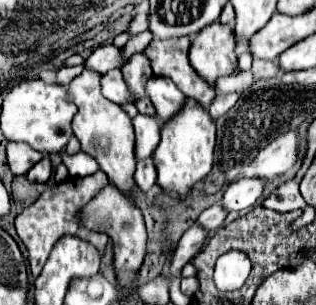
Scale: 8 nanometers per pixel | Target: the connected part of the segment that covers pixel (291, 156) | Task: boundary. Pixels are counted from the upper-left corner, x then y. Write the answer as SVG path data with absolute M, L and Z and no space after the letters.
M283 133L271 141L249 165L249 177L273 179L297 161L297 133Z

